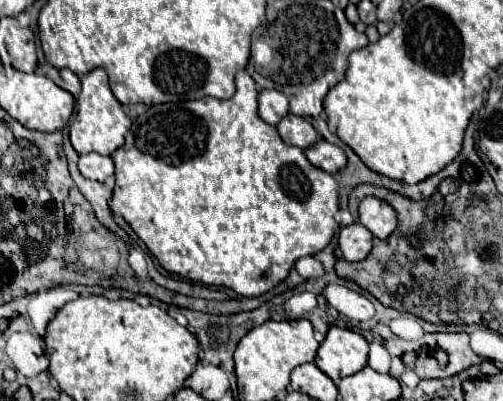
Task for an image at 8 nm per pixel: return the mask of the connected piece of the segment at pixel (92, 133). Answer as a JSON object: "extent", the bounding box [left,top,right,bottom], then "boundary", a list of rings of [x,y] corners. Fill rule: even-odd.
{"extent":[69,68,131,156],"boundary":[[[95,68],[89,74],[81,76],[83,90],[77,98],[77,112],[69,120],[69,136],[71,144],[79,154],[97,152],[103,156],[109,156],[125,142],[125,134],[131,128],[131,118],[123,112],[119,100],[113,96],[109,88],[109,80],[103,68]]]}

